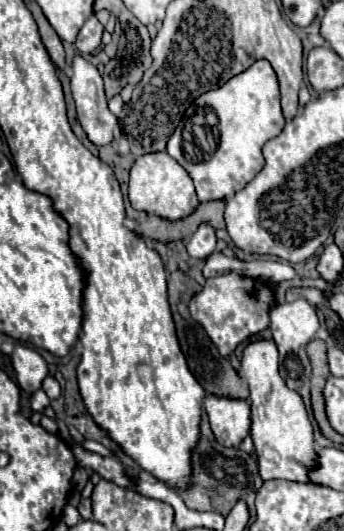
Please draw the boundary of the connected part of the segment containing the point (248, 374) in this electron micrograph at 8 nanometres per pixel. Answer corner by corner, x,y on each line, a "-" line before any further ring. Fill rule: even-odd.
251,340
243,350
241,360
241,378
249,384
251,400
251,438
261,462
259,476
261,480
295,480
307,482
307,470
315,460
315,442
313,428
307,418
301,396
295,390
289,390
279,376
279,358
277,346
273,340

